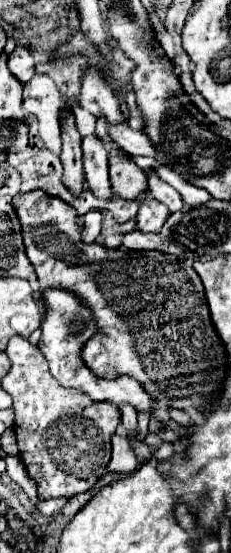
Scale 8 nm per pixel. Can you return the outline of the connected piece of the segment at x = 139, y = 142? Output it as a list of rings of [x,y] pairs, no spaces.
[[[107,125],[107,133],[127,153],[147,155],[147,157],[155,155],[155,149],[149,137],[141,131],[133,131],[129,125]]]

